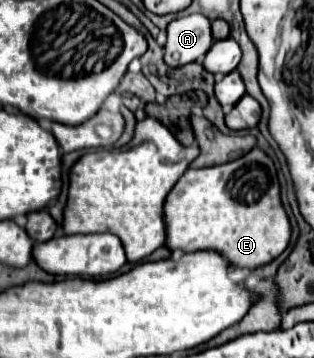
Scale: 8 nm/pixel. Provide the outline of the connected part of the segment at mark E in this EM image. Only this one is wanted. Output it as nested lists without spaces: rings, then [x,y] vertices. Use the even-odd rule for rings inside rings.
[[[253,148],[235,162],[187,170],[167,194],[163,206],[165,246],[169,250],[215,250],[233,268],[259,268],[275,260],[289,244],[291,224],[279,198],[279,180],[271,158]]]

